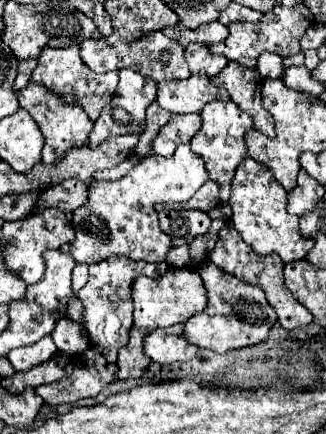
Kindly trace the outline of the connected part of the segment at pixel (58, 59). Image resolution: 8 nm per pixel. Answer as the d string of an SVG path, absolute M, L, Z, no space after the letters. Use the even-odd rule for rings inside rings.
M71 44L69 48L45 48L39 56L39 64L33 70L31 76L33 82L43 82L43 86L51 88L51 92L57 92L65 102L75 102L83 106L83 110L97 120L103 106L111 102L113 92L117 88L117 72L107 74L95 74L93 70L87 70L85 62L79 56L79 44Z

